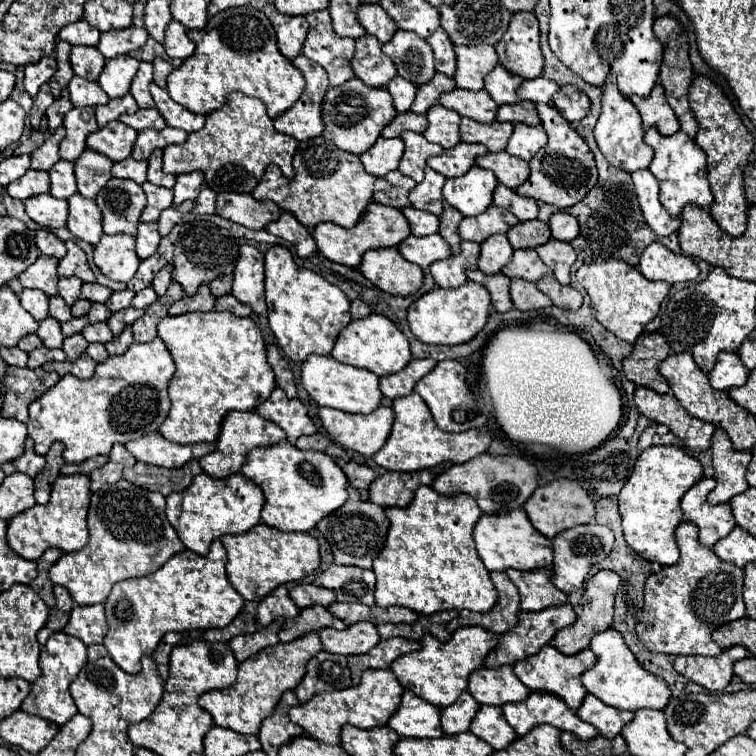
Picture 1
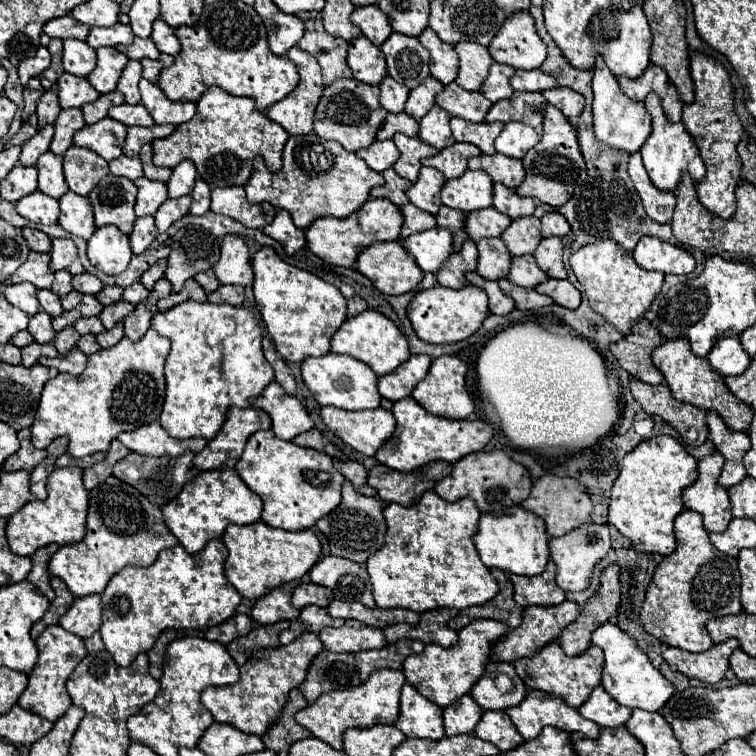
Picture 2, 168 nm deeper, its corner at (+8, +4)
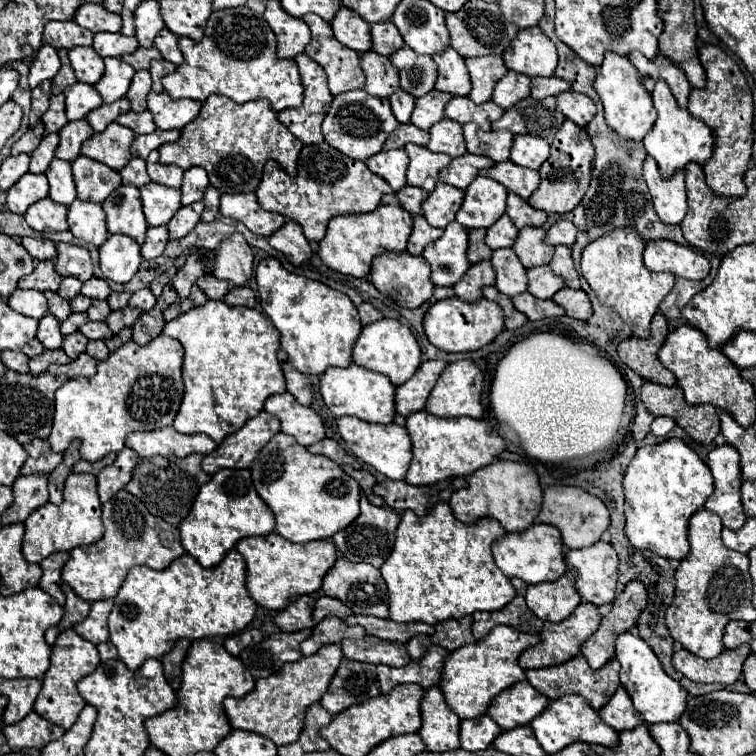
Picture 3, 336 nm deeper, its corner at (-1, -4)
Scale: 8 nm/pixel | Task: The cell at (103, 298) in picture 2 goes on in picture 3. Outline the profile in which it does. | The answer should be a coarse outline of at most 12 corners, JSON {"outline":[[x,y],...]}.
{"outline":[[112,292],[108,304],[112,310],[128,306],[128,292]]}

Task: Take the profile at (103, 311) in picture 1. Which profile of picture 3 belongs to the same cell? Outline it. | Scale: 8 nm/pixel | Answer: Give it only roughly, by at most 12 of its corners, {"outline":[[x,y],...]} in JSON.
{"outline":[[92,300],[86,314],[90,320],[104,320],[110,314],[106,300]]}

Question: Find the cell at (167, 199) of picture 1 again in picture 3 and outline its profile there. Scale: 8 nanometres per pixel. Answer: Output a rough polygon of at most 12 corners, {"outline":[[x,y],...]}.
{"outline":[[140,188],[148,226],[168,224],[182,206],[178,188]]}

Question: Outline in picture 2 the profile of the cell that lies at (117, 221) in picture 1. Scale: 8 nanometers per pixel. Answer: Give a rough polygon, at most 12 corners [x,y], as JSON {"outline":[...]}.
{"outline":[[107,174],[87,196],[95,224],[131,234],[137,186]]}

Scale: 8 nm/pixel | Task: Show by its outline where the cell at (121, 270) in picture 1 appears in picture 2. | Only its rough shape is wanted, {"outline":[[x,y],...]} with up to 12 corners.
{"outline":[[101,226],[87,242],[89,262],[121,274],[133,252],[117,226]]}

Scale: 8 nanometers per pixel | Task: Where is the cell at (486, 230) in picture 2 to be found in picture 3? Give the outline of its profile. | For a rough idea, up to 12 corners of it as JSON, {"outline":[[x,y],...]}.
{"outline":[[504,214],[486,230],[492,250],[512,248],[518,228]]}

